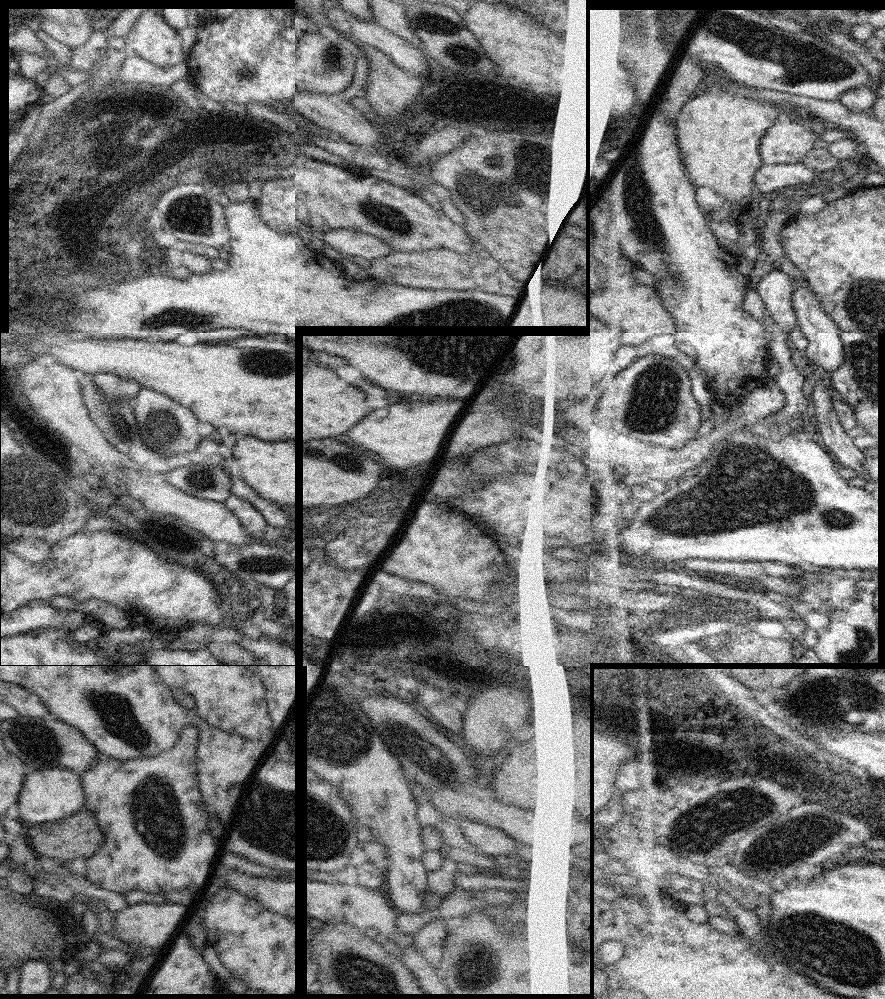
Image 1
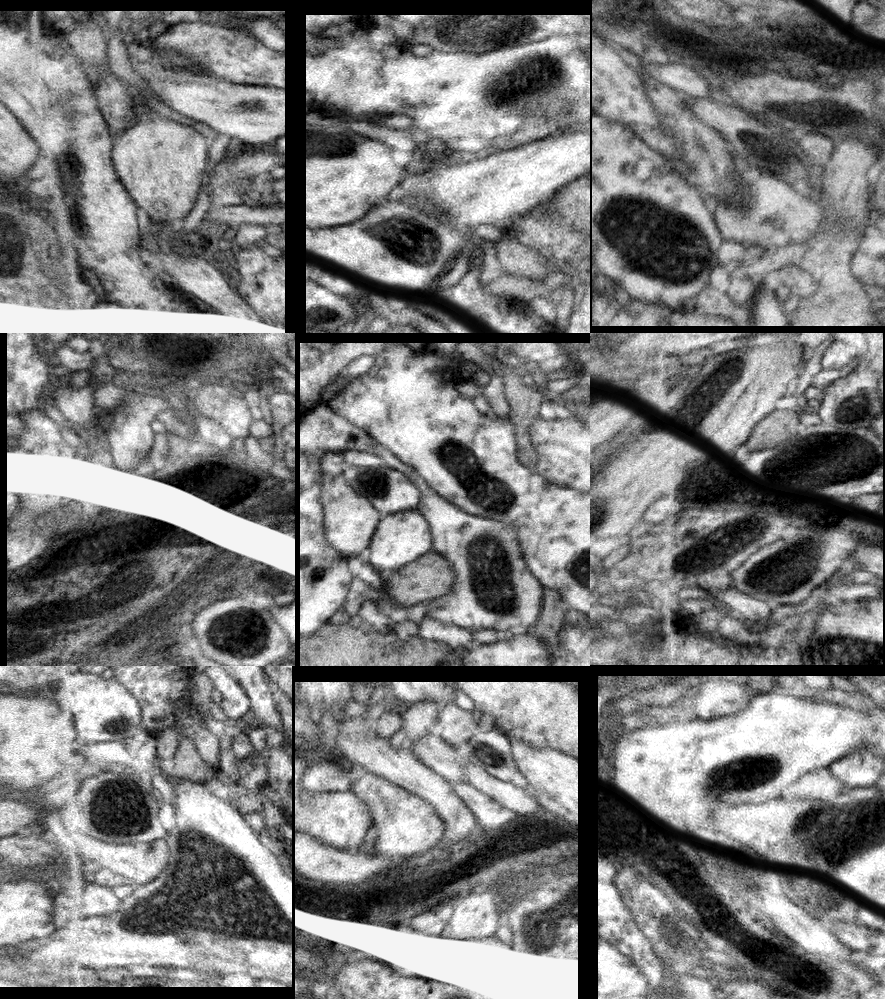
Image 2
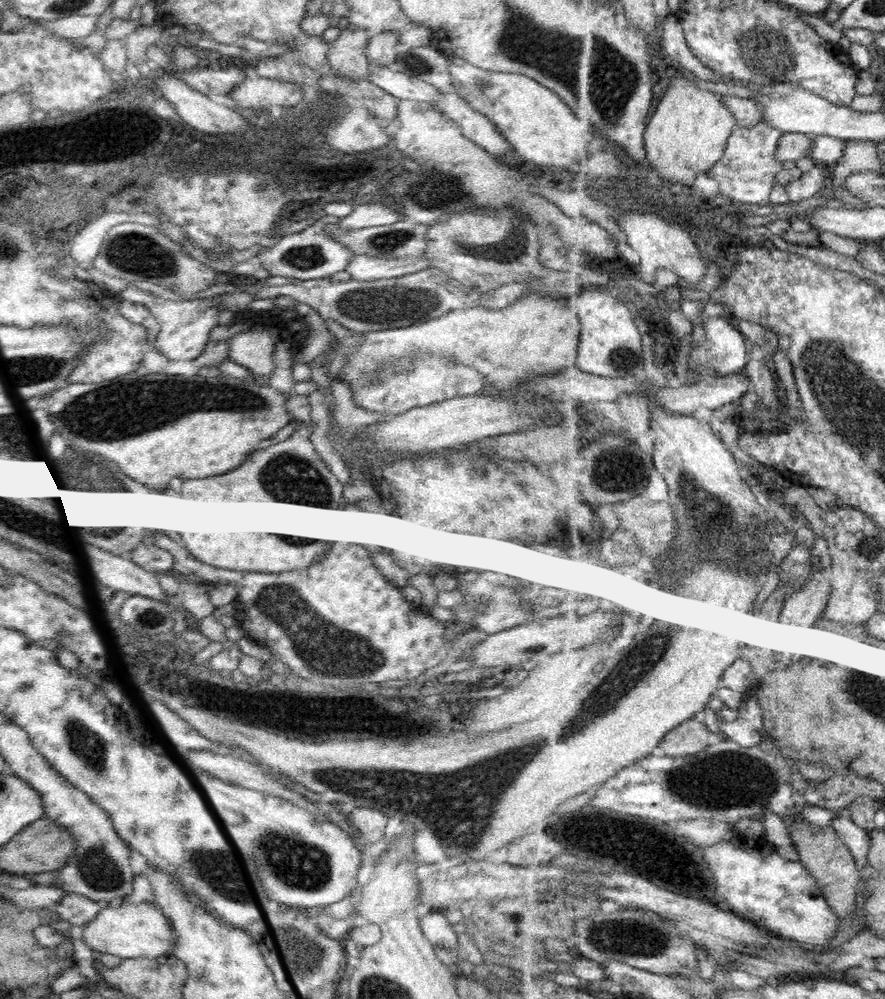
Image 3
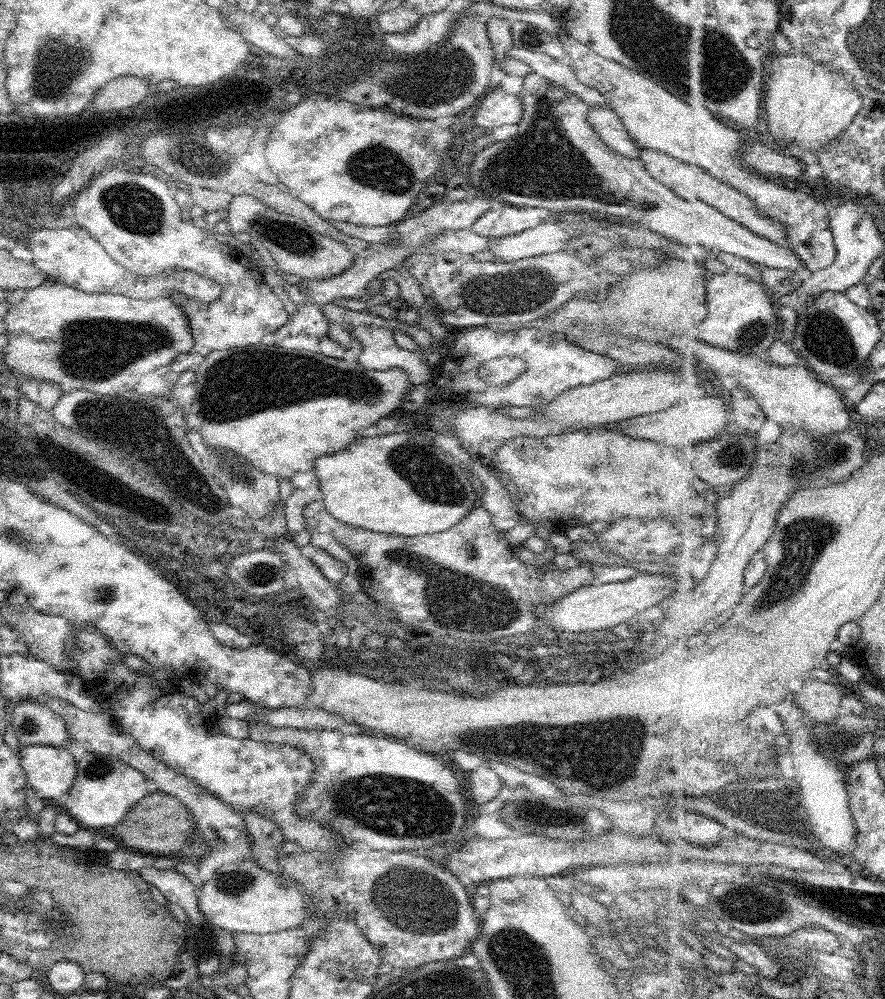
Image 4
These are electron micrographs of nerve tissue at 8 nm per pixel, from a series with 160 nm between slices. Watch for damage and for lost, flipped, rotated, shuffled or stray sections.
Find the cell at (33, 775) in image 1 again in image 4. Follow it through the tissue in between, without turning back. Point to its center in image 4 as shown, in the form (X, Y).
(104, 792)

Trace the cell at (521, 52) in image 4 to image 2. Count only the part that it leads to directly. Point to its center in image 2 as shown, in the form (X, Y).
(442, 759)

